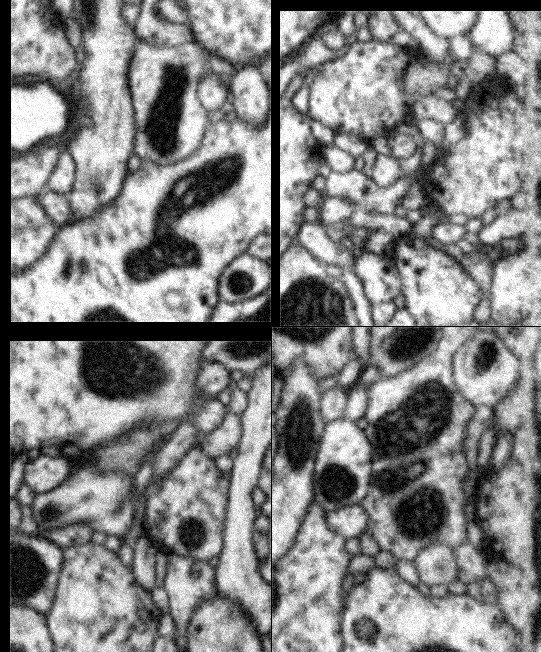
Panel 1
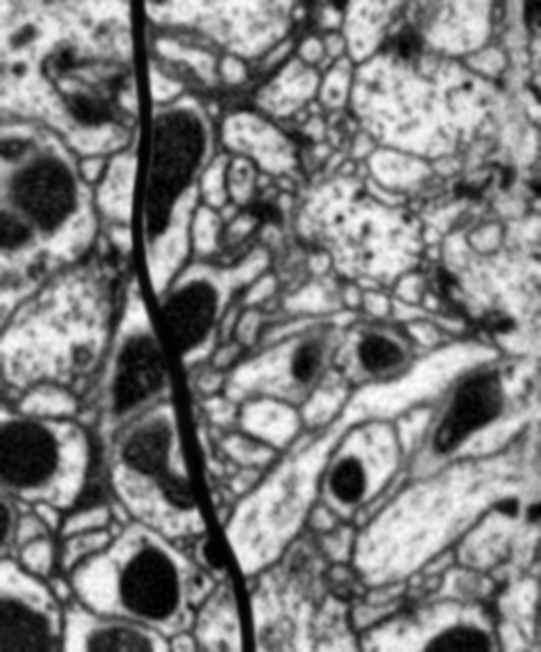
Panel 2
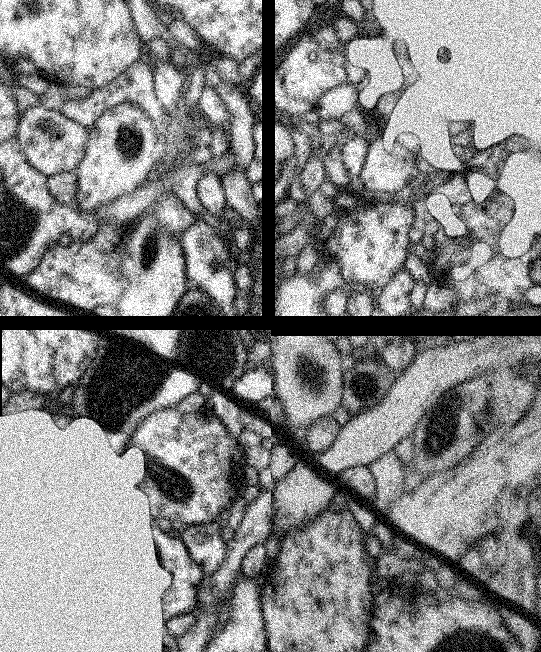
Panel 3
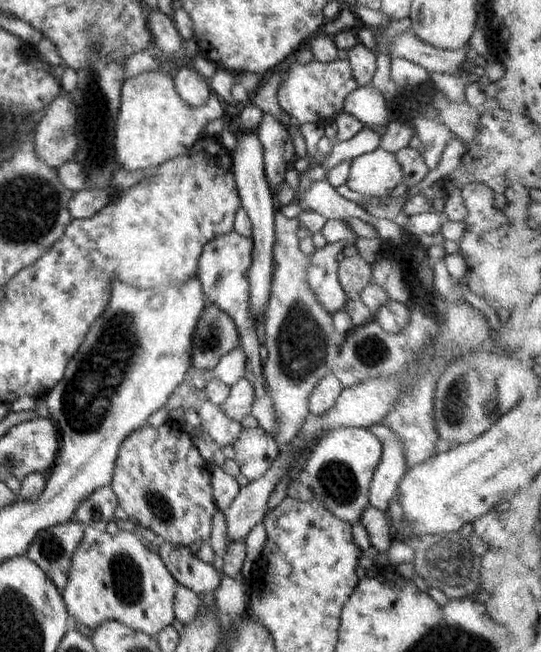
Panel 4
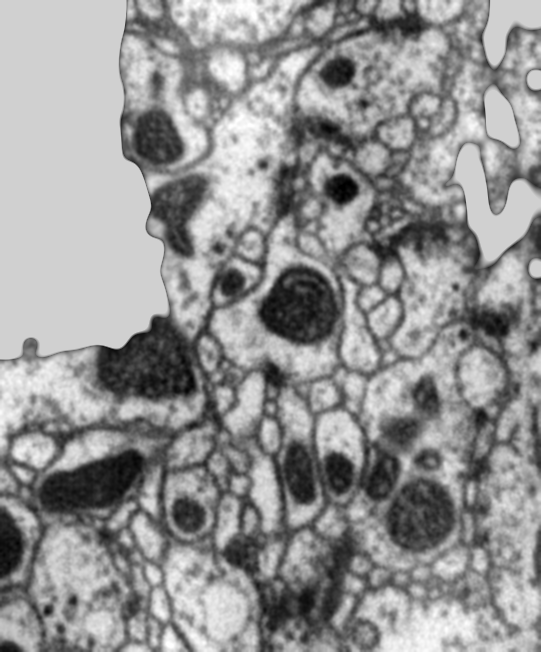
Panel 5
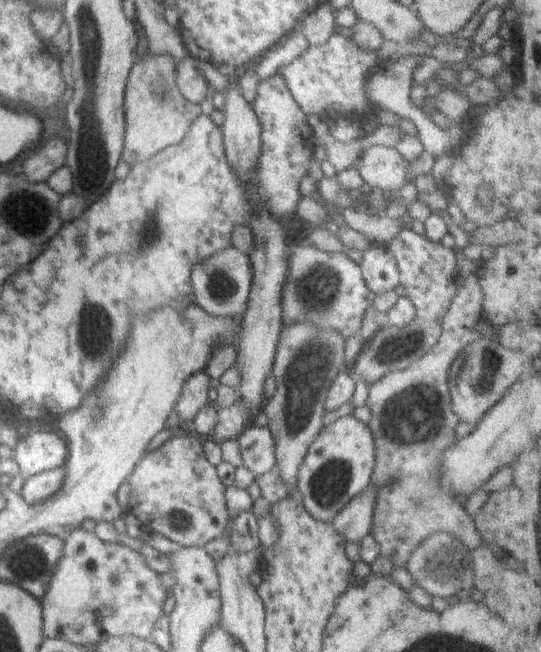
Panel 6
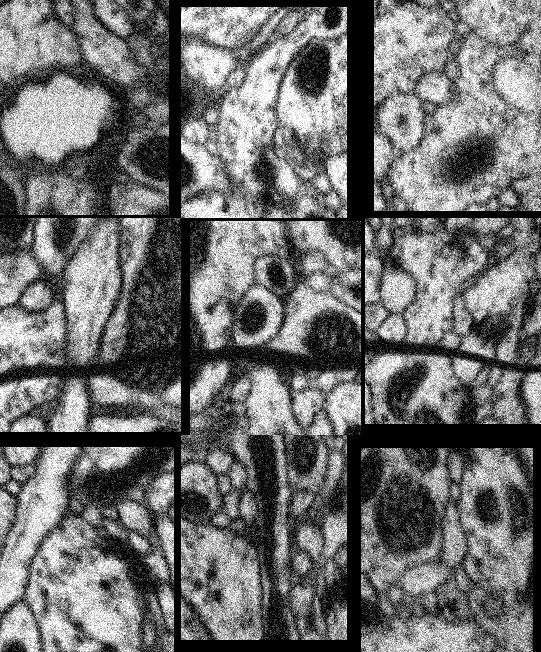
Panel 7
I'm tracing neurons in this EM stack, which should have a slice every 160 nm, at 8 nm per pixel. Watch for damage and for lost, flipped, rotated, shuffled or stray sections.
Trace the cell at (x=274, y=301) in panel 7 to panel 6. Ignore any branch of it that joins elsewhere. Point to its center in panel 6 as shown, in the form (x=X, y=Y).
(x=221, y=284)

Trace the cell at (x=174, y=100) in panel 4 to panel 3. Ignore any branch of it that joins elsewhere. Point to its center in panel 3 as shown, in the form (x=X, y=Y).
(x=122, y=152)

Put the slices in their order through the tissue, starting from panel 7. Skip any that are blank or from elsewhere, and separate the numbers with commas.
7, 5, 1, 6, 4, 3, 2

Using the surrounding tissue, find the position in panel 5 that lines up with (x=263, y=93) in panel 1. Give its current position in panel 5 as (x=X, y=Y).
(x=247, y=99)

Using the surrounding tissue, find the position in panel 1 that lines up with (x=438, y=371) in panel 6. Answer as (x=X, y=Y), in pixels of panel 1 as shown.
(x=437, y=370)

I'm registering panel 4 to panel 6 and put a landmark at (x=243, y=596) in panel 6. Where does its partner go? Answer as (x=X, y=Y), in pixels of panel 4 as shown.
(x=240, y=599)

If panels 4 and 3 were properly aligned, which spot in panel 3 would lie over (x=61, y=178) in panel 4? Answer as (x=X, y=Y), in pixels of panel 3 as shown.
(x=41, y=196)

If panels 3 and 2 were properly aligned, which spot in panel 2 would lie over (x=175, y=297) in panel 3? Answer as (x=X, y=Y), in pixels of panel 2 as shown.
(x=167, y=294)

